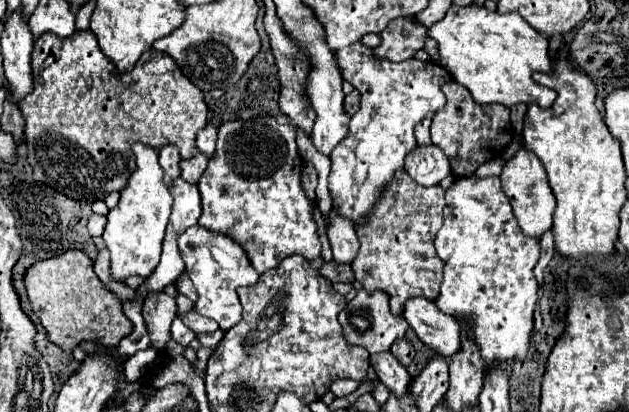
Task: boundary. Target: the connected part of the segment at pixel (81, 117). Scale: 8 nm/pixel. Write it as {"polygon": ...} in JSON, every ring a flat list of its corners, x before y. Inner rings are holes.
{"polygon":[[91,30,75,32,69,38,57,38,47,32,35,42,31,64,35,86,33,92,19,102,19,110,25,118,25,144,29,150,27,160,37,182,49,184,67,198,93,204,95,200,103,200,105,194,121,192,127,186,129,176,135,170,135,156,131,150,131,144,135,142,157,150,173,144,179,148,183,160,193,158,197,132,209,122,209,106,205,102,205,94,183,78,175,60,167,54,147,50,131,72,119,74,101,52]]}

